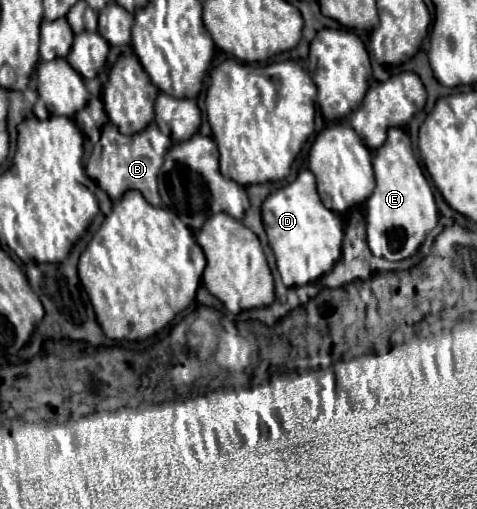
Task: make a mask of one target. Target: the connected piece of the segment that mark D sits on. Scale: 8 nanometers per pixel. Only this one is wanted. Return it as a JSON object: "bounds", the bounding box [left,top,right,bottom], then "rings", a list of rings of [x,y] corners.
{"bounds":[262,170,344,286],"rings":[[[300,170],[298,178],[294,182],[290,182],[288,186],[280,188],[278,192],[270,194],[264,200],[262,222],[264,222],[270,246],[274,250],[276,266],[278,266],[278,272],[282,276],[284,286],[302,286],[302,284],[308,284],[308,282],[316,282],[322,274],[330,272],[340,258],[342,236],[344,236],[342,218],[336,212],[324,208],[324,204],[320,202],[320,196],[316,192],[316,178],[314,178],[314,174],[310,174],[310,170]]]}

